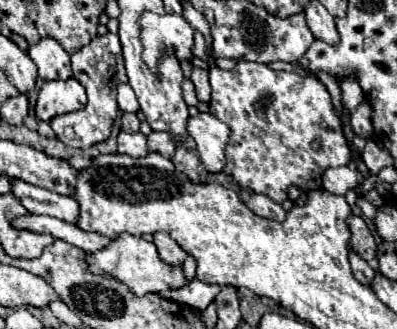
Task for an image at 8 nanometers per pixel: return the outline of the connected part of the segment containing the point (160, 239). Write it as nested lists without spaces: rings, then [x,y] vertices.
[[[156,233],[154,235],[154,245],[158,247],[160,257],[164,261],[172,263],[172,265],[182,265],[184,259],[188,257],[188,253],[168,233]]]

